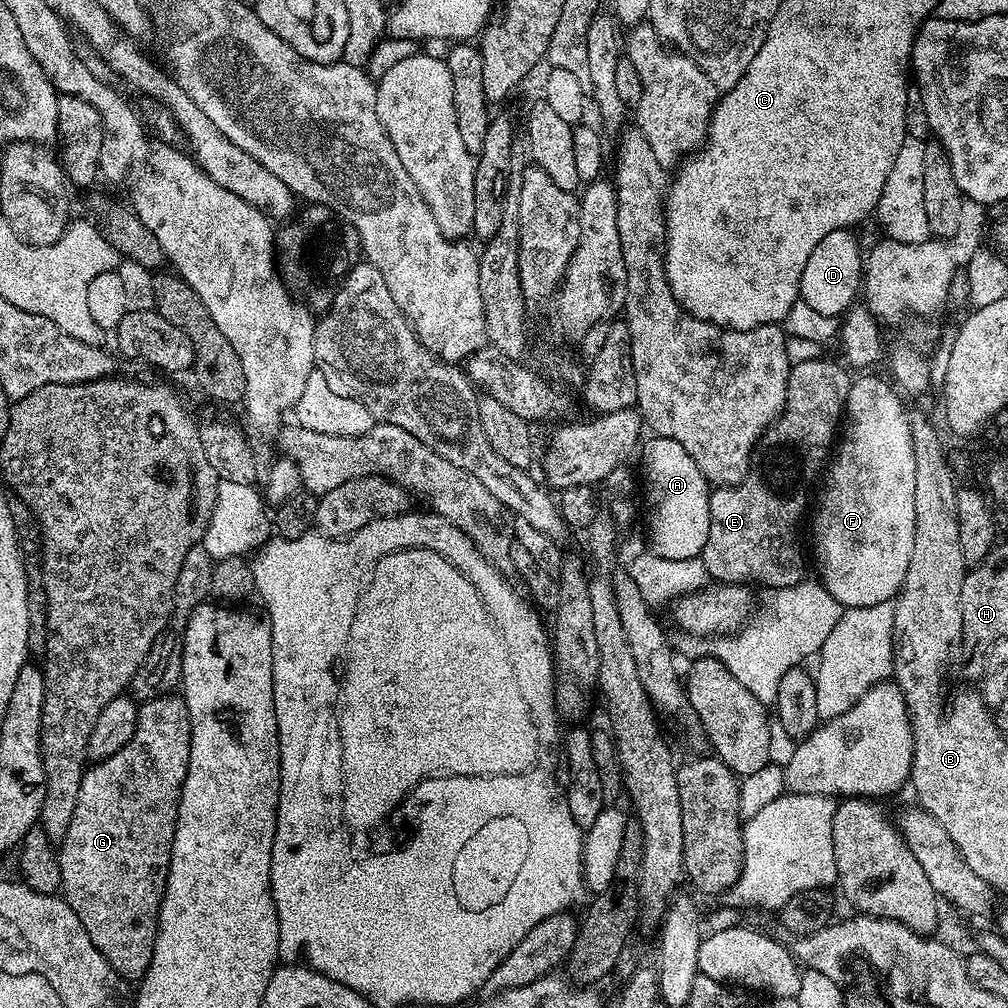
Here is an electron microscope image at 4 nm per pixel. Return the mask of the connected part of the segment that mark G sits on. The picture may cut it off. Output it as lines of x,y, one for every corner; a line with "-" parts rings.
169,694
145,700
139,709
134,738
130,738
118,754
110,754
110,758
97,760
85,767
82,787
78,790
78,806
74,806
74,818
70,818
70,830
66,830
66,838
58,844
62,898
70,910
78,914
82,926
86,926
90,942
102,950
102,958
110,962
112,969
125,982
143,980
154,954
160,907
178,822
178,806
190,762
192,733
183,695

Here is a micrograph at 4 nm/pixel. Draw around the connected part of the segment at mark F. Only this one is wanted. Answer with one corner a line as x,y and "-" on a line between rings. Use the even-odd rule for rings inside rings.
860,374
853,379
852,385
850,386
850,394
848,395
848,406
846,409
846,428
848,424
848,437
841,439
839,443
835,445
834,455
831,457
830,463
826,468
826,475
823,477
824,489
820,492
820,501
816,504
816,513
812,516
812,548
816,551
816,560
820,563
820,575
818,575
818,580
824,585
826,590
830,592
838,600
840,604
844,606
845,609
852,607
866,607
875,606
879,603
886,603
891,601
893,597
899,593
900,587
904,584
904,579
906,578
906,570
910,566
910,554
914,550
914,530
916,529
916,515
914,514
914,442
912,441
912,435
910,434
910,416
909,413
904,413
904,404
900,401
902,399
901,393
897,391
895,387
887,379
883,380
880,376
864,376
868,374

